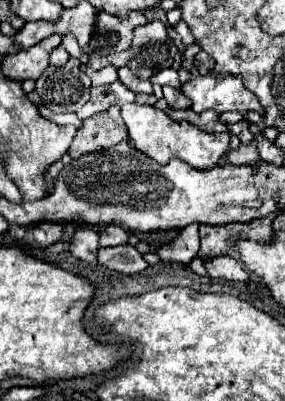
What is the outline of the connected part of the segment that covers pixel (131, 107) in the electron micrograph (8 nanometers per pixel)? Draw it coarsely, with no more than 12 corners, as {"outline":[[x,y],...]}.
{"outline":[[126,103],[134,147],[160,165],[218,165],[228,133],[206,133],[152,105]]}

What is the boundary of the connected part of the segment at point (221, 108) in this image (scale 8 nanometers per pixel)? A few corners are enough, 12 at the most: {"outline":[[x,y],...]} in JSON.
{"outline":[[222,73],[192,77],[182,93],[192,109],[264,113],[242,79]]}

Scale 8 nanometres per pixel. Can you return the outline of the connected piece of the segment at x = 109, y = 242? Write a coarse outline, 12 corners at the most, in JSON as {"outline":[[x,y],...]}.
{"outline":[[120,225],[100,231],[100,247],[122,245],[128,231]]}

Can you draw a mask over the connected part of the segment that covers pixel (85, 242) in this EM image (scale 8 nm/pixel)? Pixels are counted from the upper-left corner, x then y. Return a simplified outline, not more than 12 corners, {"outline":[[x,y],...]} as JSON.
{"outline":[[80,227],[68,251],[86,263],[96,263],[98,233]]}

